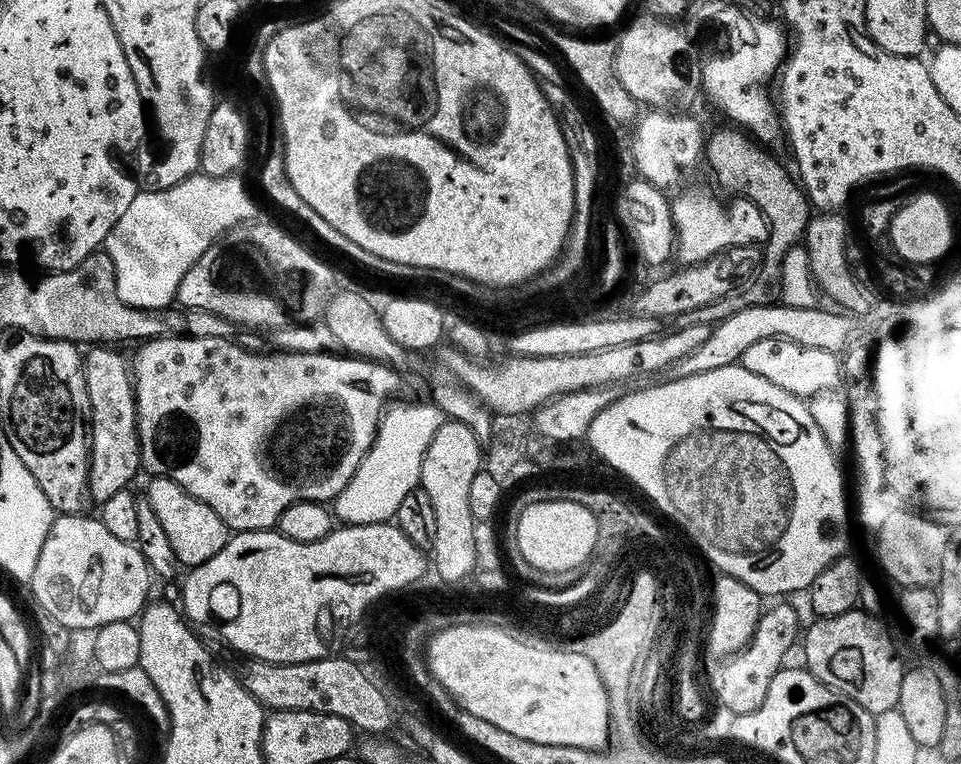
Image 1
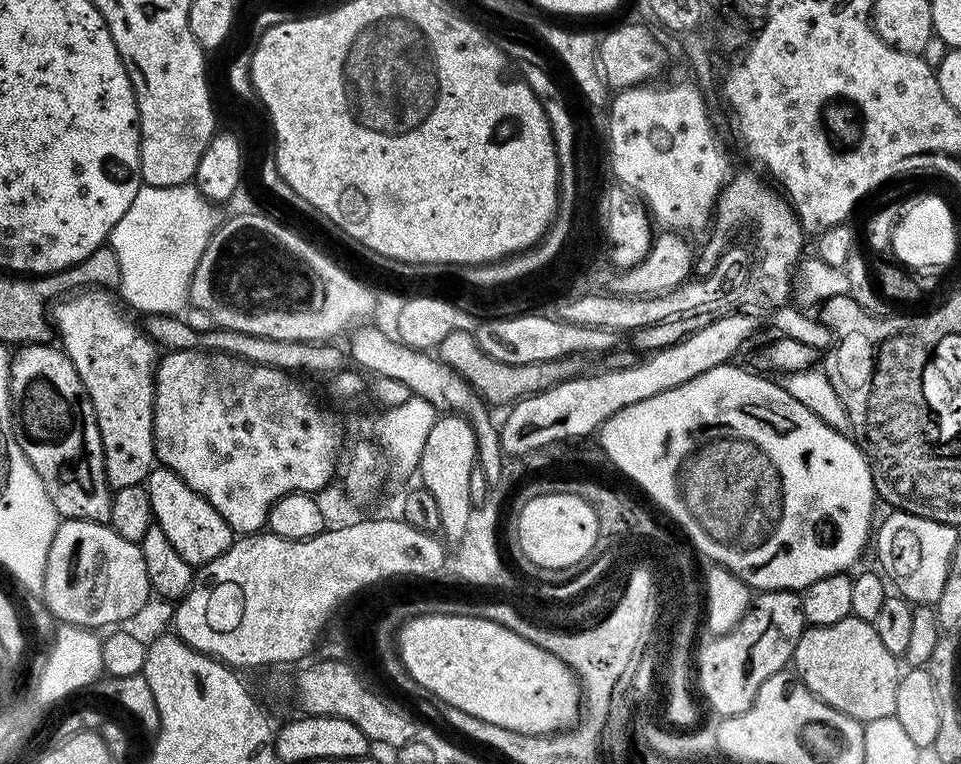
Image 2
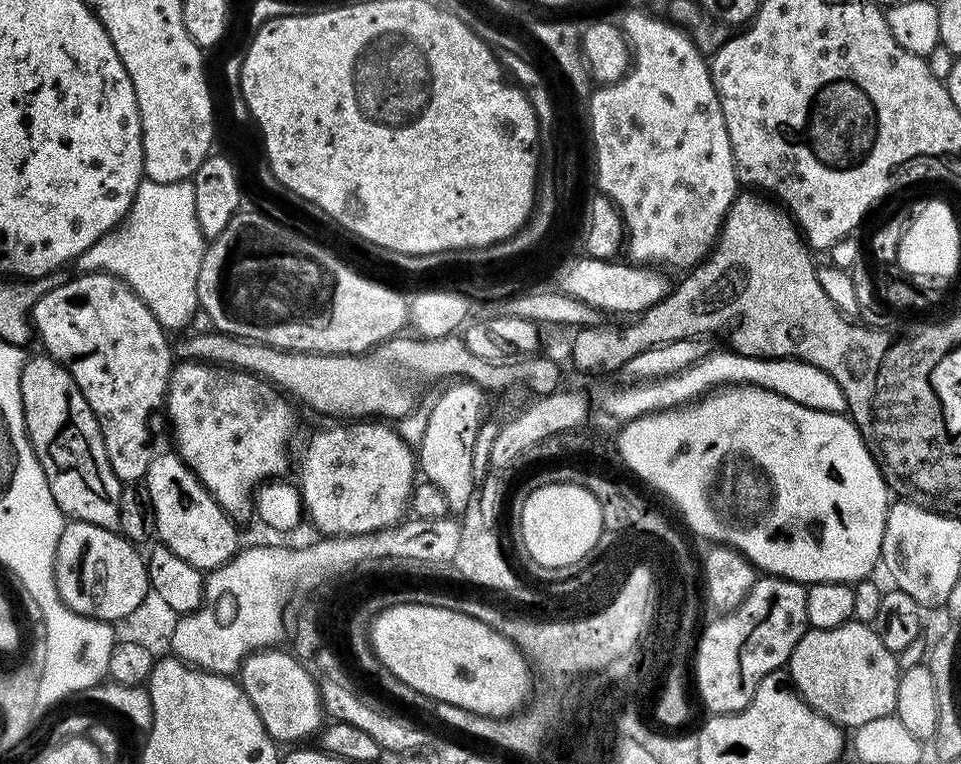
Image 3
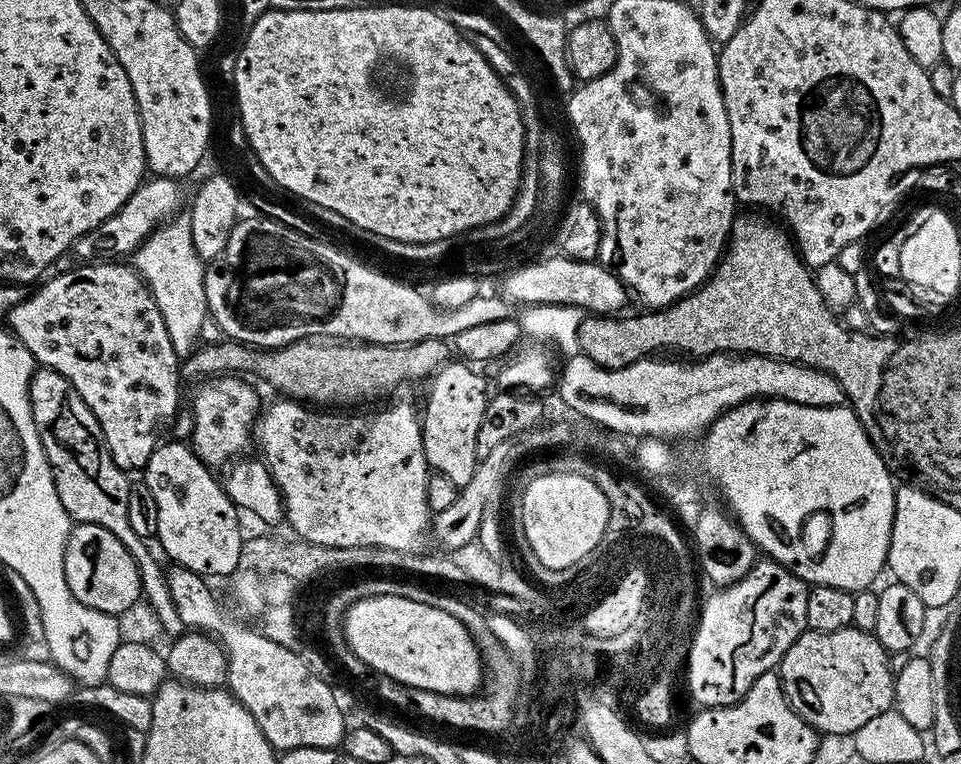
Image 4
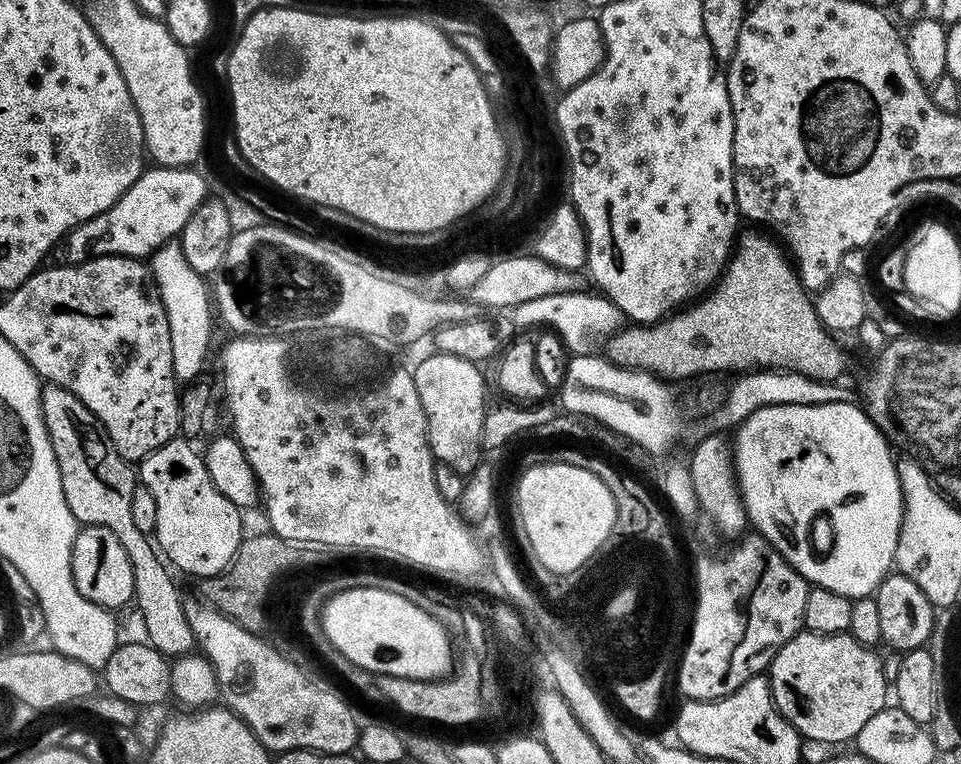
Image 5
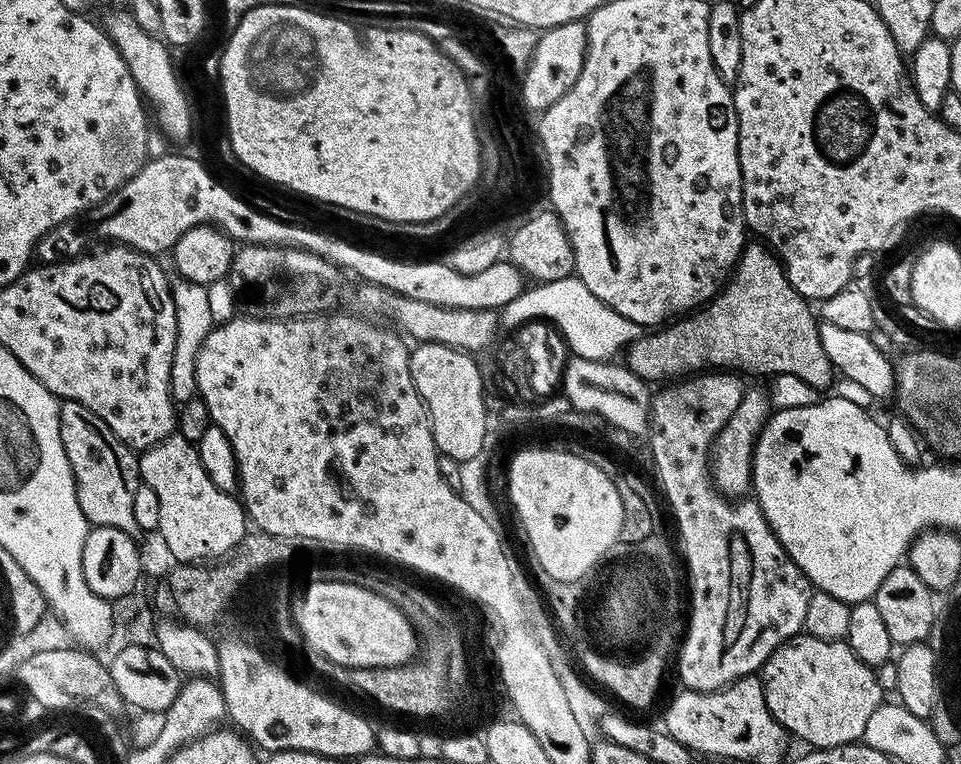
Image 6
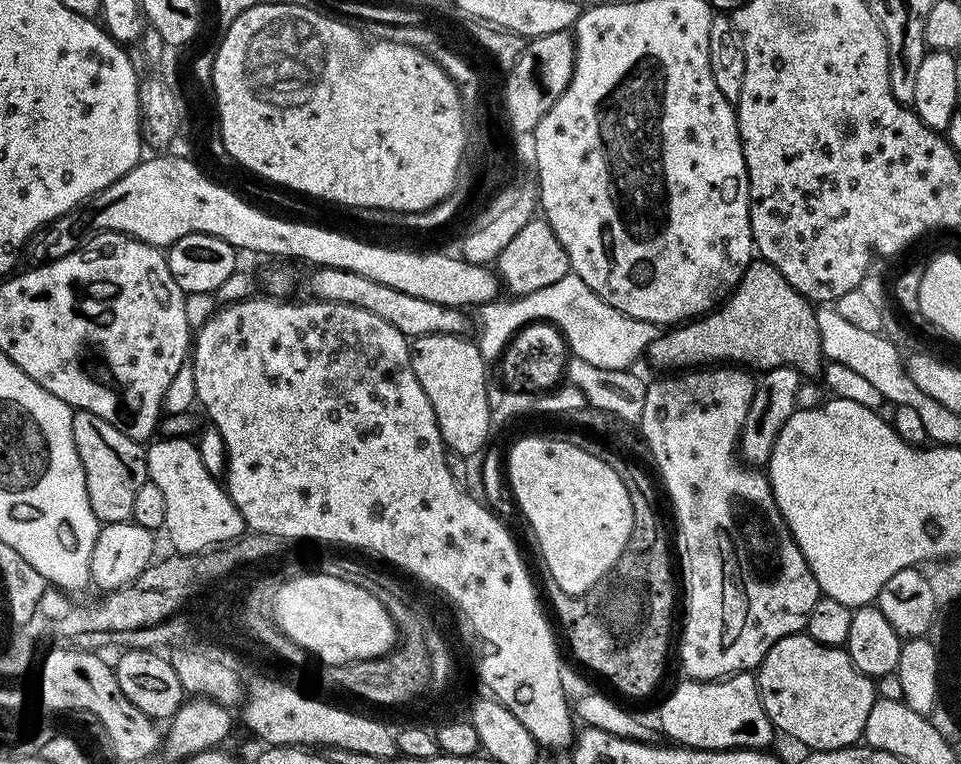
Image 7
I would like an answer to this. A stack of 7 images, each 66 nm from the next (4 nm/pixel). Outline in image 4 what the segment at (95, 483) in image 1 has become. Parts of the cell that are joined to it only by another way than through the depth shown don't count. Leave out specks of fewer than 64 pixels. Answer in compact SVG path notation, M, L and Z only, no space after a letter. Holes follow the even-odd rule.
M84 262L73 272L64 272L61 276L56 276L53 280L45 279L39 285L40 289L36 293L25 295L18 306L6 317L6 324L14 333L17 340L30 350L30 354L35 358L37 365L42 368L53 368L78 394L82 394L82 402L90 406L94 418L98 418L98 426L102 426L102 434L106 438L106 446L110 450L110 458L118 467L129 474L139 473L150 462L154 450L158 446L156 440L156 427L164 424L176 412L176 407L180 404L180 382L182 382L181 357L177 356L174 346L170 342L170 334L166 330L166 322L162 322L162 314L158 310L158 302L154 302L152 291L148 288L146 281L140 277L135 267L124 265L124 262Z

